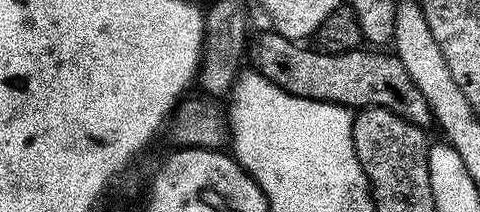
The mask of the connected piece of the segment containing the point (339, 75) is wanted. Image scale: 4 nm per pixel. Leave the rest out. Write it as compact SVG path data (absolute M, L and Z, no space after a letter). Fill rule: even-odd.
M265 28L256 39L250 42L251 65L257 74L266 76L278 88L299 98L309 98L319 102L333 102L349 108L377 106L396 113L414 125L428 128L433 125L432 108L426 102L418 84L410 78L402 60L395 53L379 54L376 48L357 48L343 52L311 50L308 44L277 34Z

